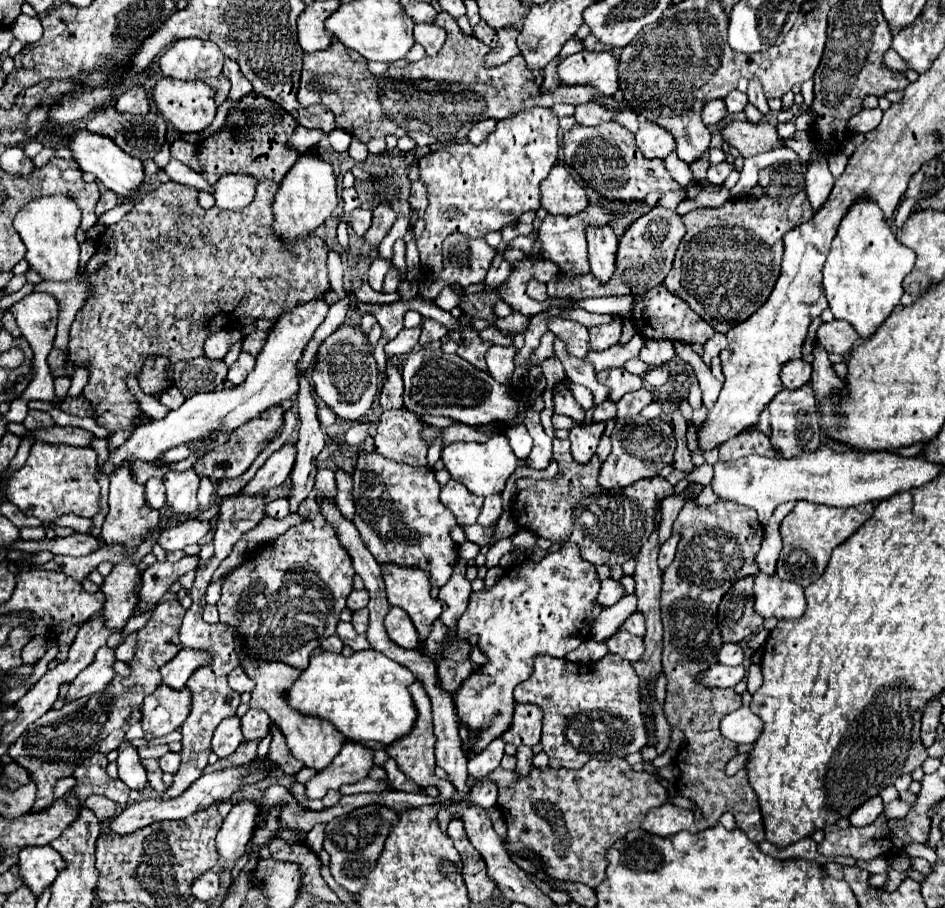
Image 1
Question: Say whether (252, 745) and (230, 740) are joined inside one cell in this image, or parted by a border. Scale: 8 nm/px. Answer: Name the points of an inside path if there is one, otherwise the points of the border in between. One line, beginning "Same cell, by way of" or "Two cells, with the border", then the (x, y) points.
Two cells, with the border (219, 759), (224, 759), (228, 758), (228, 756), (231, 756), (240, 747), (240, 744), (245, 739)

